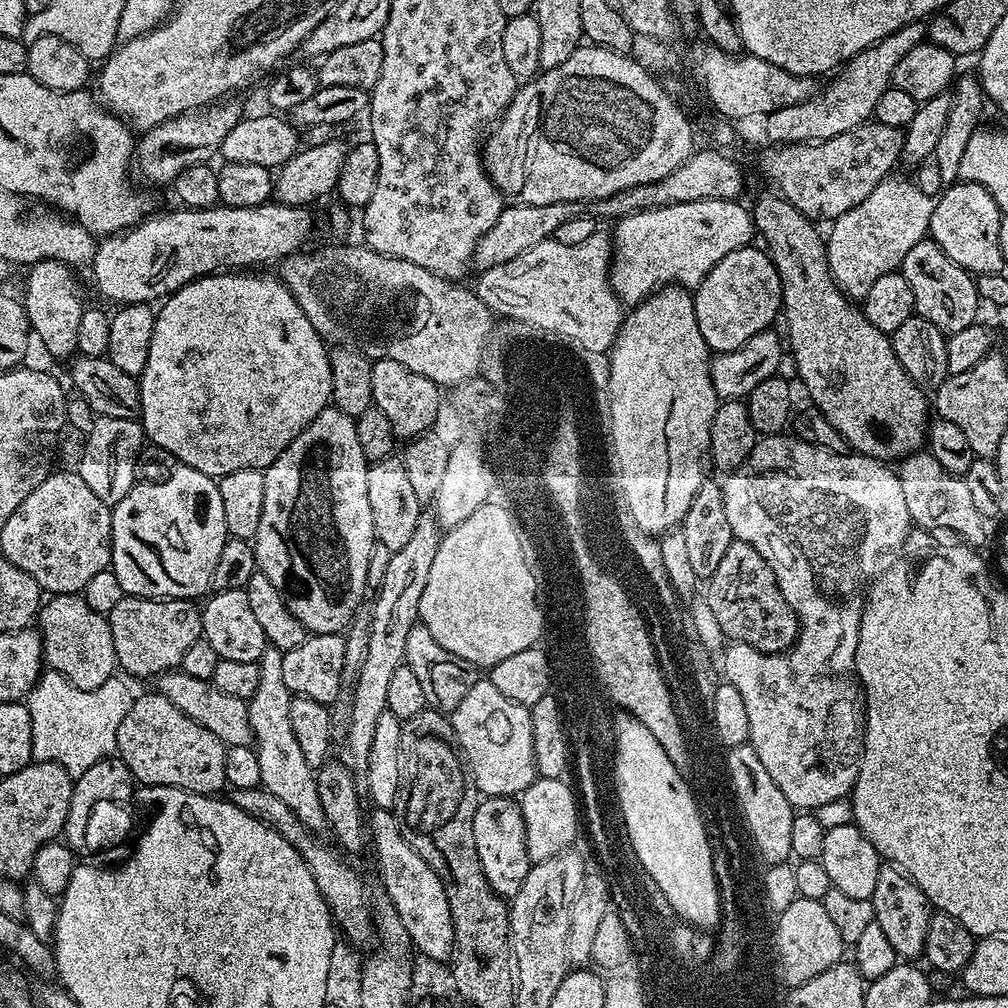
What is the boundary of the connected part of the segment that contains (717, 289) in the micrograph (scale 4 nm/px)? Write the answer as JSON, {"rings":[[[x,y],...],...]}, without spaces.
{"rings":[[[760,246],[739,248],[718,262],[694,289],[698,330],[713,353],[733,352],[754,334],[765,331],[782,308],[782,286],[776,267]]]}

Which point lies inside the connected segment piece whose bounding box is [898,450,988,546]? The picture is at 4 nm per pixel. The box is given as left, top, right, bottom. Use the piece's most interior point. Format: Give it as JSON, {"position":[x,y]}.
{"position":[936,500]}

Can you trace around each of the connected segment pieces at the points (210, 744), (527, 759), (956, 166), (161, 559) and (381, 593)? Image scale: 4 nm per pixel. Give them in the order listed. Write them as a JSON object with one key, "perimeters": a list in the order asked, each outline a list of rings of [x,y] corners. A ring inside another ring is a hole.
{"perimeters":[[[[159,694],[151,695],[137,695],[133,699],[129,712],[118,726],[115,751],[120,759],[126,762],[133,777],[144,786],[181,788],[187,792],[196,792],[199,796],[223,793],[220,791],[225,791],[226,788],[225,744],[213,732],[201,726],[197,720],[182,714],[182,710],[178,710],[178,706],[174,706],[174,702],[170,702]]],[[[491,679],[478,681],[474,690],[458,702],[456,709],[450,713],[450,719],[471,779],[479,791],[480,788],[484,791],[485,797],[519,797],[538,779],[532,713],[525,705],[510,702],[506,694],[498,694],[498,686],[494,686]]],[[[961,75],[955,81],[952,92],[950,118],[946,118],[946,130],[942,130],[942,138],[938,138],[938,146],[934,146],[923,155],[924,162],[914,173],[914,181],[923,194],[939,198],[954,183],[960,180],[962,154],[966,154],[966,146],[970,142],[972,133],[981,127],[980,115],[984,112],[986,97],[984,88],[975,75]],[[960,80],[960,81],[959,81]]],[[[177,466],[157,484],[133,484],[130,494],[112,508],[112,562],[110,571],[118,578],[122,590],[129,596],[192,600],[203,597],[212,587],[214,566],[222,546],[230,539],[226,513],[222,511],[222,494],[213,477],[193,468]]],[[[421,511],[414,535],[406,546],[392,554],[390,566],[386,566],[386,578],[375,593],[376,605],[370,608],[372,625],[370,642],[366,646],[366,658],[356,674],[352,692],[352,713],[348,716],[348,752],[352,755],[350,767],[353,773],[362,774],[368,768],[370,746],[374,746],[374,726],[378,726],[380,713],[386,709],[386,689],[394,670],[405,663],[406,637],[420,619],[422,590],[426,590],[426,578],[430,578],[430,566],[434,554],[438,554],[442,529],[431,511]]]]}

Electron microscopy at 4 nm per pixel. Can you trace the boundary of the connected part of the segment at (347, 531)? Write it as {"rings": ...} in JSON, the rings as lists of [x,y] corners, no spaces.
{"rings":[[[329,406],[282,450],[270,467],[263,469],[266,494],[262,497],[262,518],[254,541],[256,566],[274,582],[290,614],[294,614],[309,633],[347,629],[368,588],[368,563],[377,543],[374,514],[370,514],[370,494],[366,494],[369,463],[358,443],[355,419]]]}

